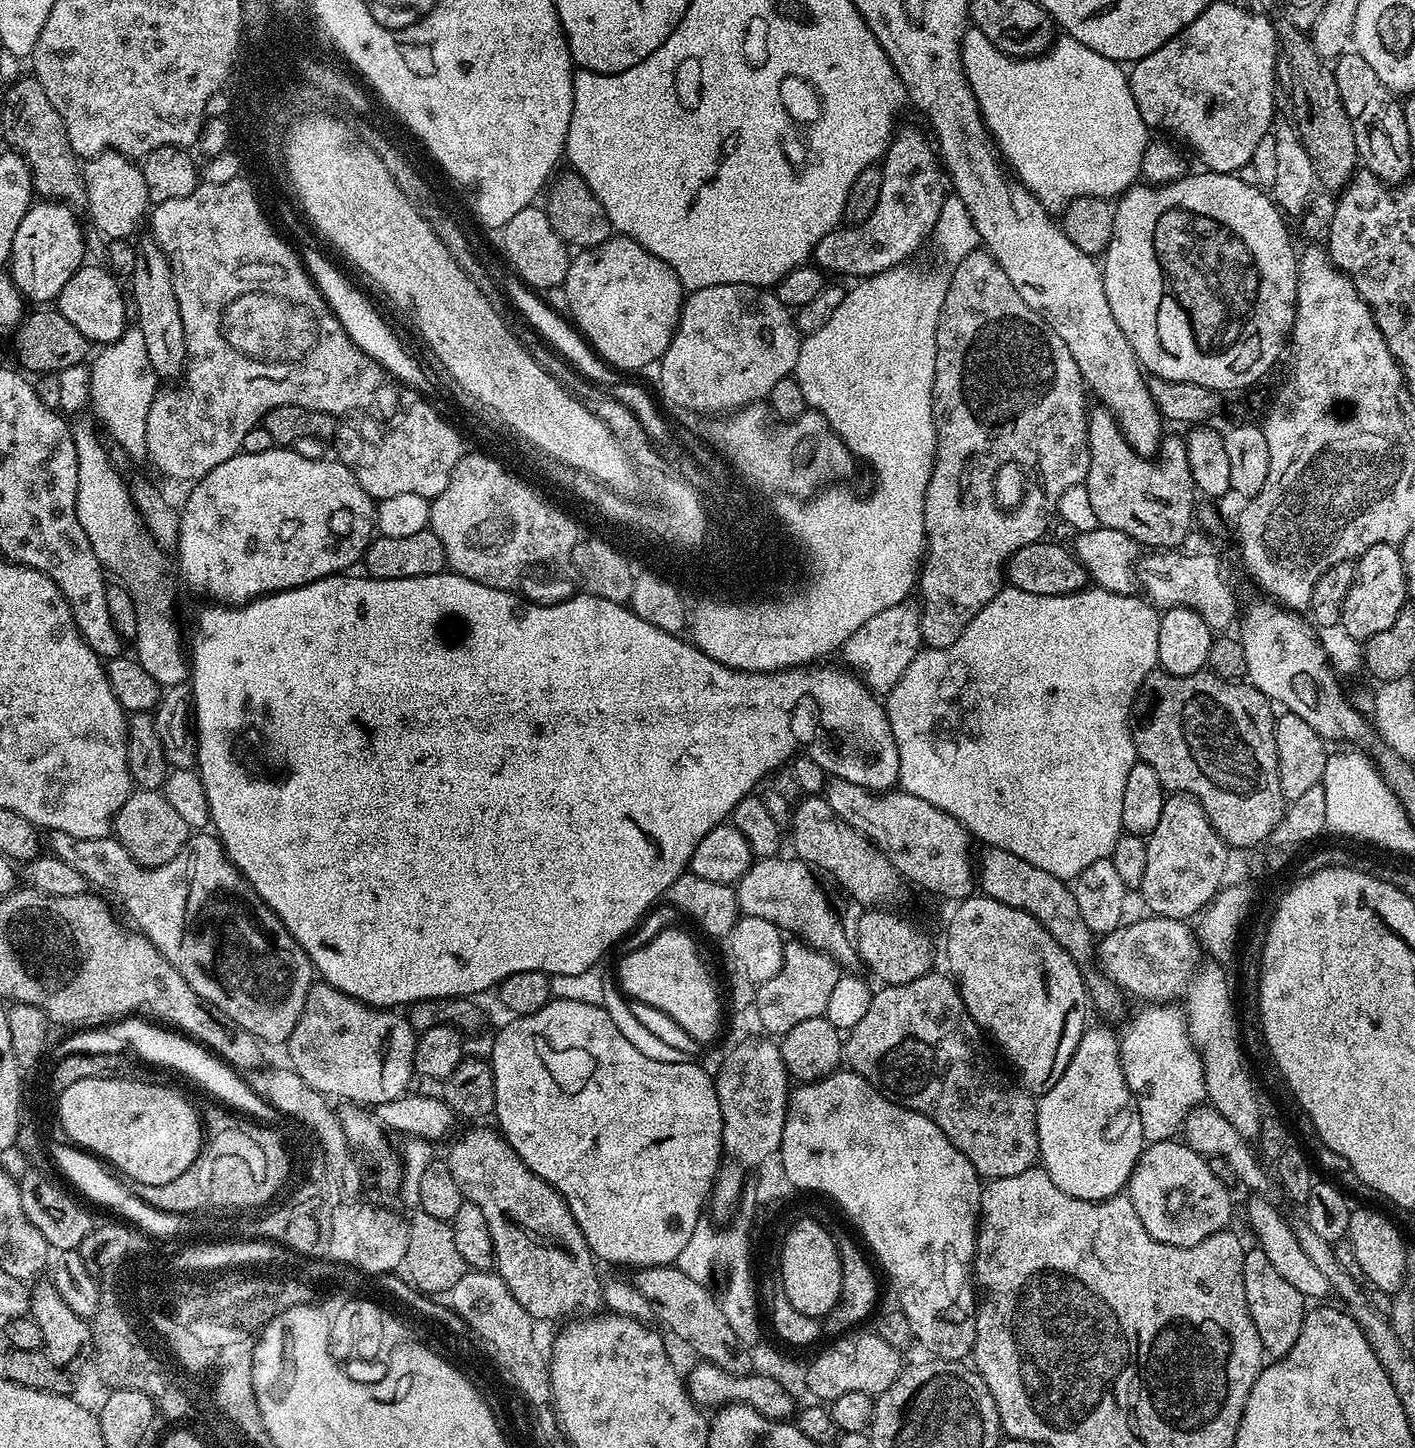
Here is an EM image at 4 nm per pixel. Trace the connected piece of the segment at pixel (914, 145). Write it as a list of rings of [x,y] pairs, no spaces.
[[[902,128],[893,135],[882,157],[881,193],[873,213],[860,224],[838,226],[813,250],[811,259],[821,272],[833,272],[836,278],[876,276],[911,261],[911,256],[929,243],[944,205],[946,177],[929,137],[916,128]]]

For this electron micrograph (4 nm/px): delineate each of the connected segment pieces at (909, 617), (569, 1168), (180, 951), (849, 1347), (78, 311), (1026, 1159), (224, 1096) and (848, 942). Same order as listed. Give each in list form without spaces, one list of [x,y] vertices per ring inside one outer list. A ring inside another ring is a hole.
[[[912,602],[890,606],[890,610],[882,610],[882,614],[874,614],[870,622],[862,622],[854,634],[844,643],[843,663],[855,675],[864,681],[867,688],[876,694],[887,694],[892,691],[896,681],[902,678],[906,666],[910,666],[917,644],[917,635],[912,628],[920,626],[919,607]]]
[[[552,998],[536,1013],[509,1020],[509,1024],[501,1032],[495,1033],[496,1041],[490,1057],[496,1091],[494,1120],[497,1120],[495,1123],[500,1135],[519,1154],[526,1167],[534,1170],[534,1174],[541,1176],[568,1203],[570,1214],[578,1222],[588,1248],[597,1261],[629,1264],[632,1270],[675,1265],[678,1254],[682,1254],[686,1242],[690,1242],[690,1234],[694,1234],[694,1226],[698,1226],[702,1218],[703,1212],[700,1211],[709,1203],[712,1184],[722,1167],[722,1110],[718,1106],[713,1073],[707,1072],[696,1062],[658,1062],[646,1058],[633,1043],[625,1039],[625,1035],[614,1026],[606,1009],[598,1004]]]
[[[54,830],[47,833],[46,848],[51,855],[56,856],[62,862],[66,862],[66,866],[78,870],[78,874],[82,874],[87,878],[93,889],[106,888],[113,892],[124,903],[129,918],[133,920],[131,923],[168,959],[170,966],[174,966],[174,970],[178,970],[178,974],[182,974],[182,978],[186,978],[186,982],[190,982],[190,986],[194,986],[194,990],[199,996],[204,997],[206,1002],[218,1006],[218,1010],[222,1010],[222,1014],[226,1014],[238,1026],[242,1026],[242,1030],[250,1030],[250,1034],[254,1034],[257,1041],[263,1042],[265,1045],[267,1045],[266,1043],[283,1045],[290,1038],[290,1034],[294,1034],[294,1026],[298,1026],[298,1018],[306,1006],[308,992],[314,983],[312,963],[306,954],[306,950],[302,950],[302,946],[298,946],[298,942],[292,937],[290,930],[286,930],[286,926],[278,918],[278,914],[274,914],[274,910],[270,910],[270,906],[266,906],[266,902],[262,902],[262,898],[258,898],[256,891],[249,886],[248,879],[230,862],[230,858],[224,853],[224,848],[220,844],[219,836],[208,830],[200,830],[189,835],[188,840],[182,846],[182,850],[178,850],[176,857],[170,863],[157,868],[142,867],[120,845],[119,840],[111,835],[87,840],[86,838],[74,838],[74,834],[65,834],[62,830]]]
[[[853,1330],[835,1337],[829,1348],[824,1348],[812,1361],[807,1361],[806,1386],[807,1395],[820,1402],[831,1402],[842,1398],[842,1394],[861,1392],[870,1397],[884,1392],[898,1378],[902,1371],[901,1353],[890,1342],[882,1342],[882,1338],[874,1330]]]
[[[91,262],[85,263],[74,274],[74,278],[70,278],[70,282],[66,282],[66,286],[62,286],[60,295],[54,301],[55,311],[62,314],[62,318],[66,318],[66,322],[74,322],[74,326],[78,326],[78,330],[82,330],[82,334],[90,342],[97,340],[97,345],[113,344],[121,334],[130,320],[130,312],[124,309],[124,300],[126,304],[126,292],[120,289],[120,284],[115,275],[107,267],[99,268]]]
[[[933,970],[927,972],[922,978],[914,978],[914,982],[905,984],[890,984],[873,991],[870,1010],[866,1010],[862,1022],[858,1026],[847,1029],[844,1045],[844,1060],[851,1071],[856,1072],[866,1082],[870,1082],[879,1092],[896,1101],[897,1104],[903,1104],[905,1108],[914,1110],[926,1118],[930,1118],[950,1138],[950,1142],[959,1152],[966,1154],[966,1158],[974,1166],[974,1170],[985,1181],[997,1180],[998,1178],[1010,1178],[1014,1174],[1022,1174],[1022,1170],[1033,1167],[1037,1163],[1040,1147],[1038,1146],[1038,1126],[1036,1125],[1036,1105],[1031,1092],[1025,1092],[1019,1083],[1007,1080],[1000,1073],[998,1065],[992,1061],[992,1056],[988,1053],[988,1048],[984,1045],[985,1033],[974,1022],[974,1018],[966,1010],[964,999],[960,996],[959,987],[951,975],[939,976],[939,971]]]
[[[124,1016],[113,1024],[103,1024],[100,1028],[85,1027],[72,1032],[65,1040],[51,1045],[50,1056],[53,1061],[71,1056],[120,1056],[124,1052],[133,1052],[140,1060],[148,1064],[157,1064],[160,1068],[169,1068],[172,1072],[181,1072],[188,1080],[193,1080],[200,1088],[209,1092],[213,1101],[250,1117],[253,1113],[264,1116],[275,1125],[278,1113],[273,1104],[268,1103],[259,1091],[256,1092],[243,1080],[241,1073],[230,1064],[225,1064],[219,1056],[192,1040],[184,1033],[169,1028],[147,1016]]]
[[[780,856],[757,859],[746,870],[746,874],[742,874],[740,881],[734,885],[741,913],[774,922],[776,928],[785,933],[792,932],[788,934],[820,952],[827,952],[841,966],[857,963],[858,957],[849,929],[848,932],[844,929],[839,914],[828,905],[828,896],[823,886],[816,881],[817,873],[802,860],[784,859]]]

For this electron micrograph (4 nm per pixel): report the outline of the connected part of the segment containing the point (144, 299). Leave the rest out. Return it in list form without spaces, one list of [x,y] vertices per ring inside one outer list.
[[[141,235],[139,239],[135,241],[134,247],[136,257],[134,258],[133,270],[130,273],[130,280],[132,280],[130,300],[131,303],[132,300],[136,303],[136,312],[134,308],[134,324],[135,327],[142,330],[142,339],[146,342],[146,354],[150,357],[150,366],[156,372],[157,377],[159,377],[161,381],[168,380],[164,382],[172,382],[183,373],[185,361],[188,358],[186,334],[183,333],[182,315],[181,311],[178,310],[178,298],[174,294],[172,271],[168,265],[166,254],[156,245],[156,241],[152,239],[151,235]]]

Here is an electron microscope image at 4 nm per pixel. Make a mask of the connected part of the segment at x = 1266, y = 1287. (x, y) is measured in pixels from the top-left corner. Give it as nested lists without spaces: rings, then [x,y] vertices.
[[[1258,1246],[1249,1247],[1244,1253],[1242,1282],[1246,1286],[1246,1306],[1250,1310],[1250,1318],[1254,1318],[1254,1330],[1258,1330],[1265,1353],[1272,1358],[1286,1355],[1294,1342],[1298,1342],[1298,1334],[1302,1334],[1306,1297],[1294,1290],[1278,1270],[1274,1270],[1270,1258],[1266,1258]]]

